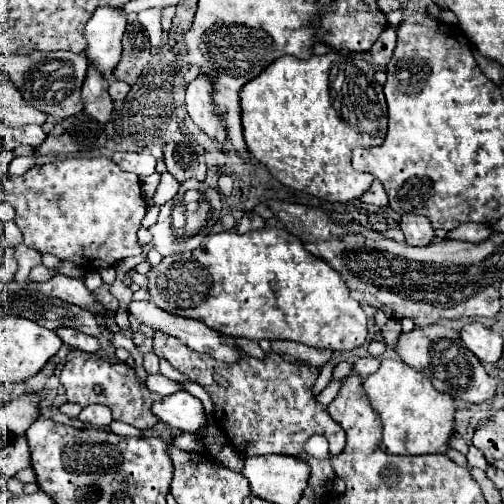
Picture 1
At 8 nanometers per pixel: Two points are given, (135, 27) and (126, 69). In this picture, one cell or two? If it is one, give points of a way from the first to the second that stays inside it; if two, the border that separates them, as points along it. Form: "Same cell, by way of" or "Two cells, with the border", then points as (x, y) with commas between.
Same cell, by way of (128, 48)

